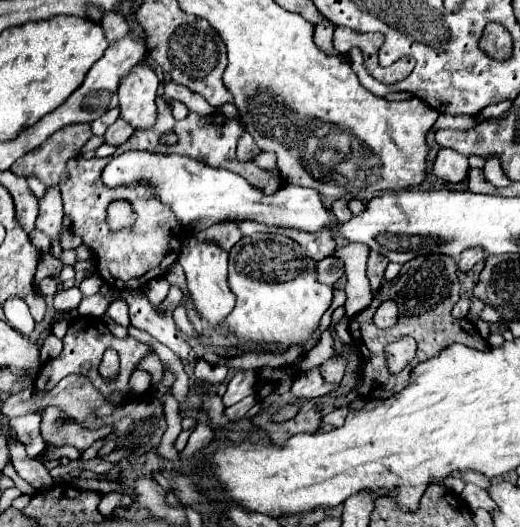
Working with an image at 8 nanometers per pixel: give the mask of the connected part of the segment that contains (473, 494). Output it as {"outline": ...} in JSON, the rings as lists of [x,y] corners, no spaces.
{"outline":[[[466,483],[466,487],[464,487],[464,491],[460,493],[460,497],[462,497],[472,509],[476,509],[476,507],[484,507],[486,511],[494,511],[494,509],[496,509],[496,505],[494,505],[494,501],[488,497],[488,493],[486,493],[484,489],[480,489],[478,485],[474,485],[474,483]]]}

